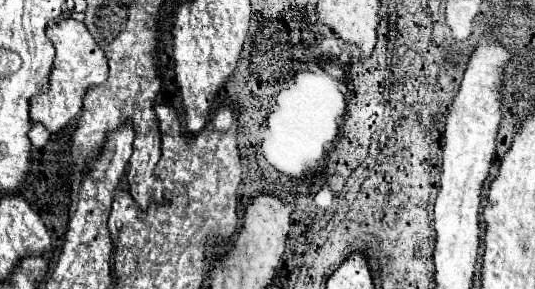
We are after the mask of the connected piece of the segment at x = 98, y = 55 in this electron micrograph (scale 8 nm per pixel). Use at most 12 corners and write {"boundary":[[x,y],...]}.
{"boundary":[[85,23],[47,27],[55,47],[49,89],[29,115],[57,133],[105,83],[103,49]]}

